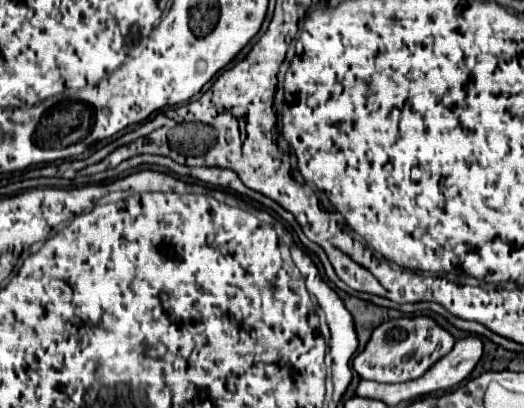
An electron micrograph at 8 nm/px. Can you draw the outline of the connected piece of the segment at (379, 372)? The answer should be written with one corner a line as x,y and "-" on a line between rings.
400,317
378,325
372,331
364,351
354,357
354,371
360,379
380,383
404,383
424,375
438,359
442,359
454,345
454,337
438,327
430,317

